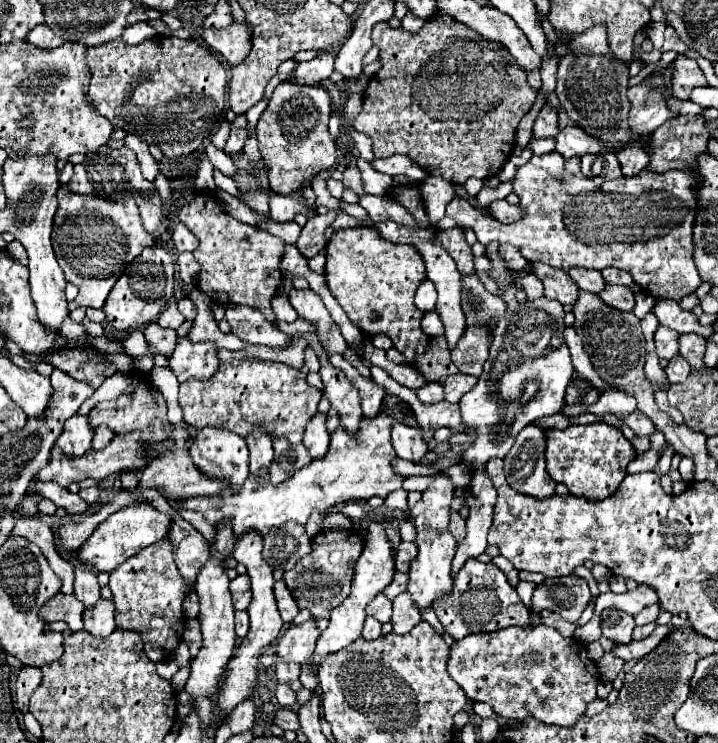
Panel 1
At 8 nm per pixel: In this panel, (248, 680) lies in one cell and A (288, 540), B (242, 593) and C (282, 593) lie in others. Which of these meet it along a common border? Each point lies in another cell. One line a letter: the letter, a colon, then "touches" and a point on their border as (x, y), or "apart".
A: touches (263, 556)
B: touches (250, 590)
C: touches (276, 605)

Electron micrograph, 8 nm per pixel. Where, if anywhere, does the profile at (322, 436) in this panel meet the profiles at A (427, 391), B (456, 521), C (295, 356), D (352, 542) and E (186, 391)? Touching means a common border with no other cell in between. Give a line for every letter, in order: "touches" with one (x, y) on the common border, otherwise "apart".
A: apart
B: apart
C: apart
D: apart
E: touches (306, 426)

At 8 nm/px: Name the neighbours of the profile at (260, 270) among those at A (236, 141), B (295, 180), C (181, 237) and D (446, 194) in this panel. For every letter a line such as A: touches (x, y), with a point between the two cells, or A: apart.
A: apart
B: apart
C: touches (191, 233)
D: apart

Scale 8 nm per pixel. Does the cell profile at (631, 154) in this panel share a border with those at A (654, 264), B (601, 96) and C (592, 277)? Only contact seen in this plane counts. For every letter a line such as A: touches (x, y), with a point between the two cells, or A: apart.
A: touches (635, 174)
B: touches (628, 142)
C: apart

